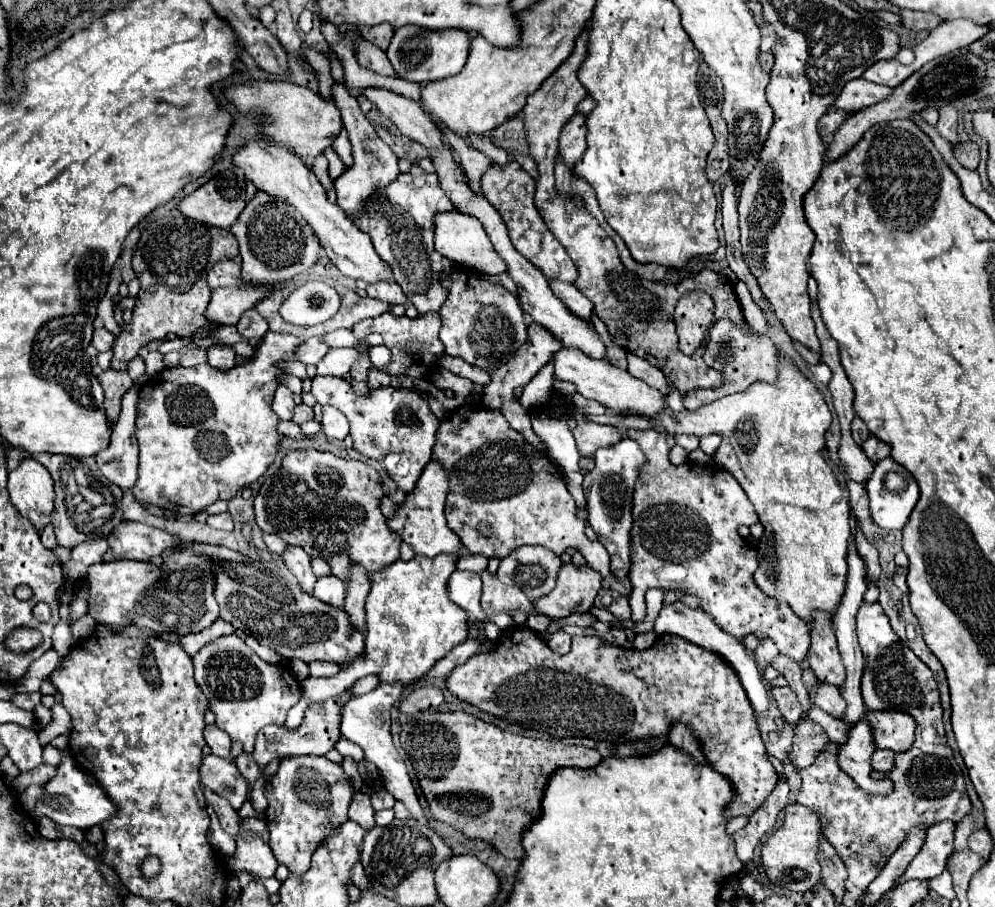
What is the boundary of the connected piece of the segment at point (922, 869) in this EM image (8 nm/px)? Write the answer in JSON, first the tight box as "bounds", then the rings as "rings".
{"bounds":[897,821,955,885],"rings":[[[941,821],[939,825],[931,825],[921,851],[913,857],[905,873],[899,877],[897,885],[909,879],[933,879],[941,875],[945,869],[947,857],[951,853],[953,831],[955,831],[955,825],[951,825],[951,821]]]}

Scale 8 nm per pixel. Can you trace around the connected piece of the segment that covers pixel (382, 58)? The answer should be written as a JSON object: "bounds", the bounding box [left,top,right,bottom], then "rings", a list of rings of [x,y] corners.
{"bounds":[357,39,395,75],"rings":[[[361,39],[357,45],[357,61],[361,67],[371,69],[379,75],[395,75],[395,71],[391,69],[391,63],[387,61],[385,51],[365,39]]]}

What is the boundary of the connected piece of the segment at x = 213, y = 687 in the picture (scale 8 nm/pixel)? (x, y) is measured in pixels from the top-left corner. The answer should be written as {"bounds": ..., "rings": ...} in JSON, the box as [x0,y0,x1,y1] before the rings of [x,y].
{"bounds":[195,633,299,753],"rings":[[[235,633],[223,635],[205,645],[195,657],[195,681],[215,713],[215,725],[225,731],[233,741],[241,741],[247,753],[253,751],[255,735],[265,725],[283,725],[287,711],[299,701],[299,681],[291,671],[279,665],[265,663],[249,649]]]}

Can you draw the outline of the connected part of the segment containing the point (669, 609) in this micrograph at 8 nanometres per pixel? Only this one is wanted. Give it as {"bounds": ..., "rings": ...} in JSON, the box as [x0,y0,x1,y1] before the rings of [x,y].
{"bounds":[655,601,769,717],"rings":[[[675,601],[671,605],[663,605],[663,609],[659,611],[659,617],[655,619],[655,633],[661,635],[661,633],[671,633],[671,635],[679,635],[695,645],[699,645],[701,649],[705,651],[711,651],[711,653],[717,653],[739,677],[743,689],[745,689],[745,695],[755,711],[755,715],[763,717],[767,711],[769,711],[769,699],[767,699],[767,691],[763,687],[763,677],[761,677],[761,671],[757,667],[757,659],[755,659],[755,653],[749,651],[741,639],[725,633],[717,623],[715,619],[711,617],[711,613],[707,613],[703,607],[697,607],[697,609],[691,609],[687,607],[683,601]]]}

